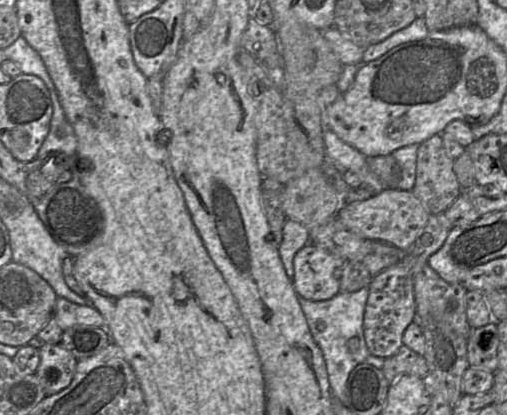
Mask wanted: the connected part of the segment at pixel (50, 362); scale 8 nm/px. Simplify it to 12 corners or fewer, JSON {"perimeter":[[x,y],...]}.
{"perimeter":[[58,344],[38,350],[46,396],[72,382],[77,360]]}

